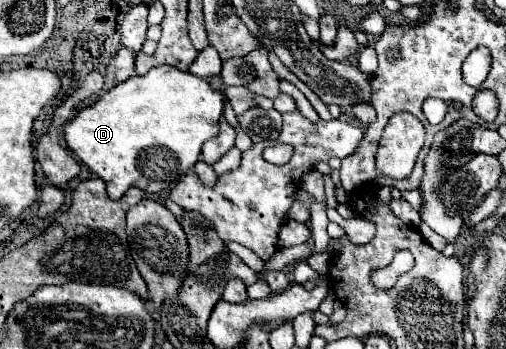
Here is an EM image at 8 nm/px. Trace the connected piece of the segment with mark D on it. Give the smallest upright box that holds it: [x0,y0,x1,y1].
[64,66,224,200]

